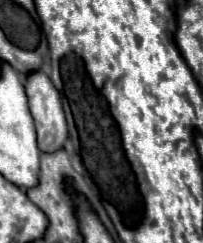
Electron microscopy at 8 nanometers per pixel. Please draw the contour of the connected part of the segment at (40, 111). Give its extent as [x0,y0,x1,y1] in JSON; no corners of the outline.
[24,71,68,153]

